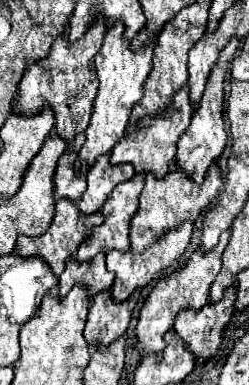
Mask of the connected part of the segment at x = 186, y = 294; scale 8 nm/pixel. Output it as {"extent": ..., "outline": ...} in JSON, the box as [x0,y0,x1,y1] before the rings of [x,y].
{"extent":[136,232,230,356],"outline":[[[224,232],[220,236],[218,246],[208,252],[202,254],[202,250],[196,250],[190,258],[190,262],[186,264],[186,268],[176,270],[176,272],[168,272],[156,286],[154,290],[148,294],[140,316],[138,316],[138,326],[136,326],[136,336],[138,336],[138,344],[140,344],[140,354],[154,354],[154,356],[162,356],[162,350],[166,346],[164,342],[164,334],[174,326],[174,318],[180,310],[200,310],[206,302],[208,302],[208,288],[214,282],[216,274],[220,272],[222,266],[222,252],[226,248],[230,240],[230,234]]]}

